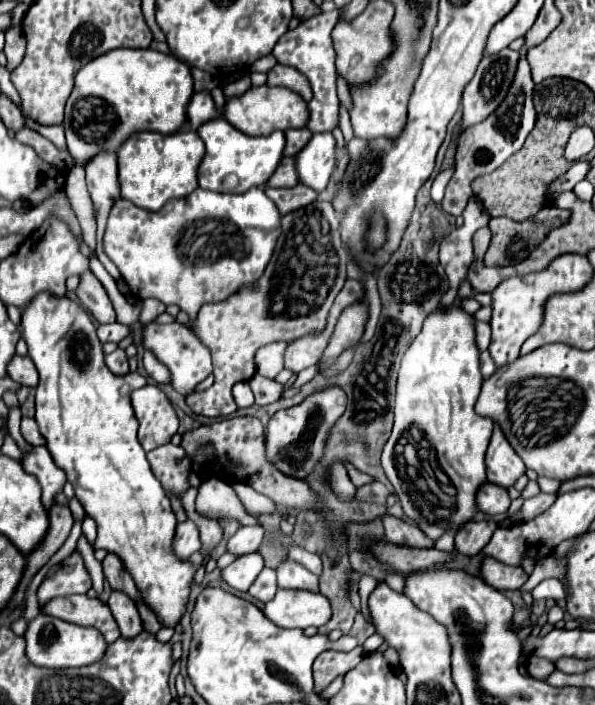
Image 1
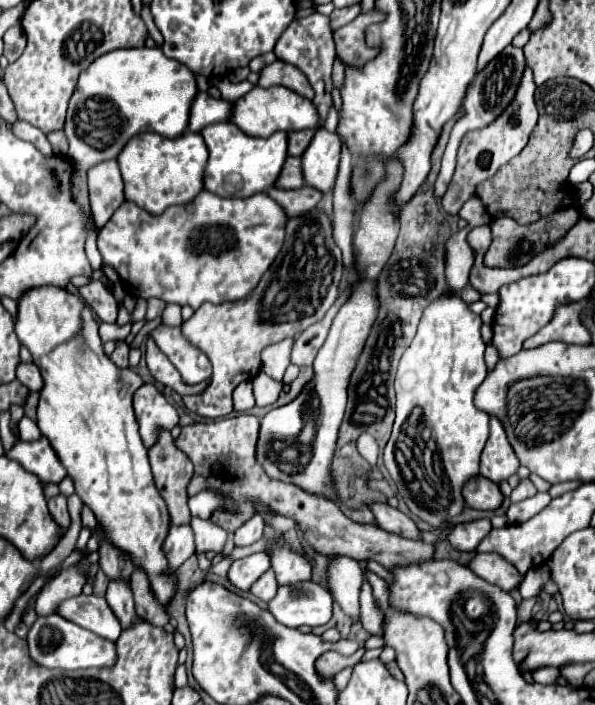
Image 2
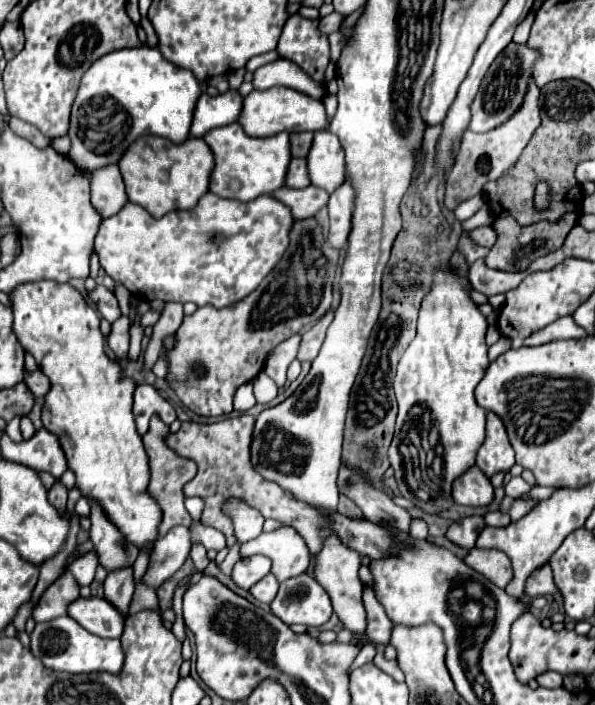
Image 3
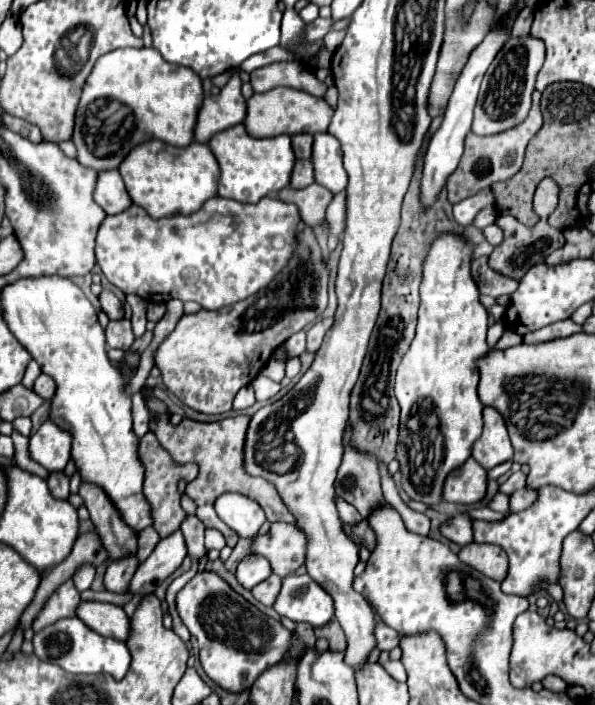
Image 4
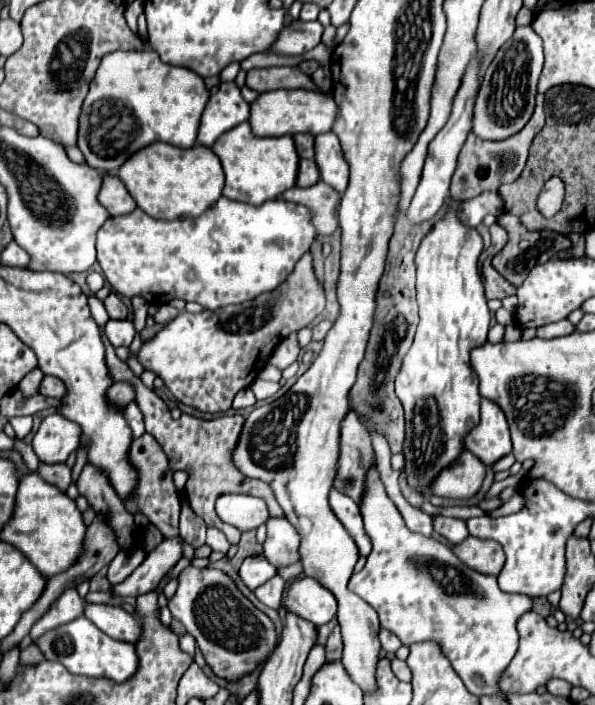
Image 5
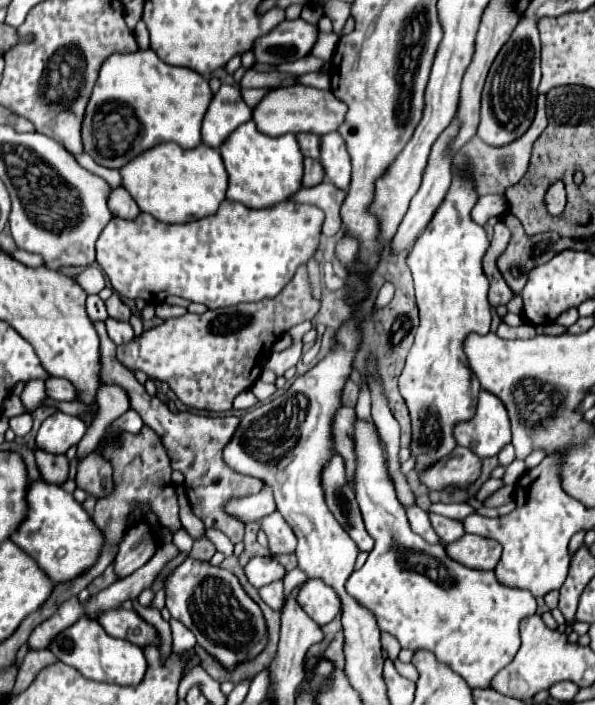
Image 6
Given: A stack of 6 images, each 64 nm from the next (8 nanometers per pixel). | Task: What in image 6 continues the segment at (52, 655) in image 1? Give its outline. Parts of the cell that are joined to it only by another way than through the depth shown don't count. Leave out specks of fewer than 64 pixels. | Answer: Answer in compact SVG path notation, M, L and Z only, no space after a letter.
M82 616L76 624L68 626L64 632L60 632L60 636L54 636L52 642L48 644L48 650L60 662L76 668L82 676L98 680L98 682L134 686L134 684L142 682L144 672L146 672L146 658L144 658L144 652L140 646L108 636L98 622L94 622L86 616Z

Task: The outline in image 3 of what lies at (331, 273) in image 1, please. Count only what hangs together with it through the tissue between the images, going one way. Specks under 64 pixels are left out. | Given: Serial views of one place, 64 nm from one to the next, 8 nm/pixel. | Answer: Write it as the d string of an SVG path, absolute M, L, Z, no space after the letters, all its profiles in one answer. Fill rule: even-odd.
M296 220L290 228L288 250L256 292L232 308L202 306L192 316L186 316L176 332L176 348L168 352L168 382L182 404L200 416L230 414L236 388L258 376L266 354L330 310L338 262L340 250L328 244L318 220ZM192 362L204 364L206 374L192 376Z

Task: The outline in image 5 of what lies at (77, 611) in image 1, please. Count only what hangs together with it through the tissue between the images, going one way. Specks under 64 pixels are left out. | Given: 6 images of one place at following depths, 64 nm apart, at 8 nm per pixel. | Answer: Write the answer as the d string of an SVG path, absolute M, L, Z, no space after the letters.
M86 604L84 616L94 622L104 634L122 642L136 642L142 634L142 626L138 624L138 620L122 606Z

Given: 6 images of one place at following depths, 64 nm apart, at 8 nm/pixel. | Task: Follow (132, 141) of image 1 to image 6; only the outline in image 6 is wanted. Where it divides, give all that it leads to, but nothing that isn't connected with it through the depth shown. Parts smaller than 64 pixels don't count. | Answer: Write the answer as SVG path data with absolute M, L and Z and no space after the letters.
M172 142L158 144L156 148L136 156L132 164L126 164L120 170L120 174L124 188L136 200L140 210L168 224L190 222L214 214L226 198L228 188L228 174L222 164L222 156L216 148L206 144L200 144L194 150L184 150Z

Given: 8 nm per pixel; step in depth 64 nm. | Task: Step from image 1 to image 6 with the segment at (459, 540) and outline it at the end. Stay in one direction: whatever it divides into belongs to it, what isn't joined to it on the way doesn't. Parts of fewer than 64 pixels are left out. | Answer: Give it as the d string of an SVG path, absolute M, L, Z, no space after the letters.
M430 514L430 522L432 522L434 532L440 536L440 540L444 540L444 544L450 544L464 536L462 522L456 522L452 518L444 518L438 514Z

